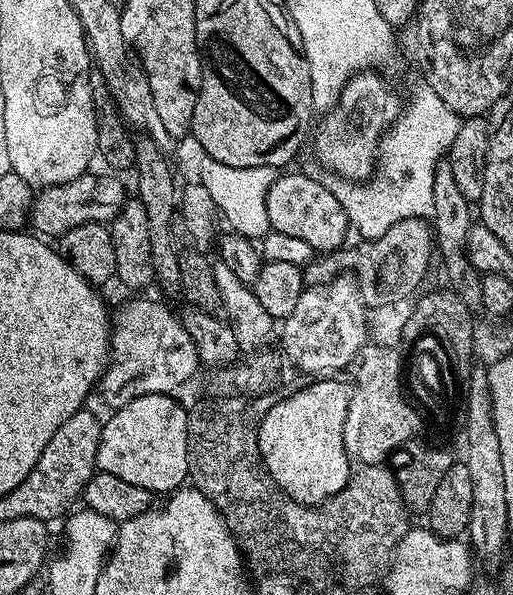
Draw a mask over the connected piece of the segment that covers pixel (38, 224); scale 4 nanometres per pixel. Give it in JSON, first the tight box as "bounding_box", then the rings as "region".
{"bounding_box":[30,171,129,239],"region":[[[88,171],[64,185],[48,185],[40,188],[34,194],[31,203],[30,228],[44,238],[58,239],[65,231],[86,221],[110,223],[118,215],[124,201],[128,200],[129,193],[123,190],[122,183],[115,178],[118,176],[107,175],[111,177],[95,178],[93,174],[94,172]]]}

